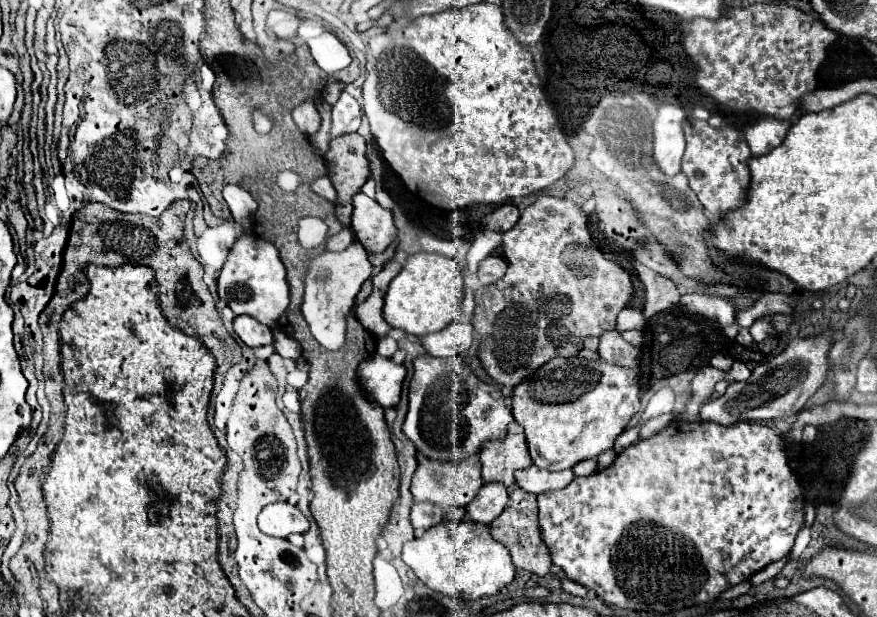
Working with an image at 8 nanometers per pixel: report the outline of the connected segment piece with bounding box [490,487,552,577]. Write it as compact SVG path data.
M514 487L510 491L510 499L506 503L506 509L500 517L496 517L490 525L490 533L496 541L508 547L512 561L520 569L528 569L540 577L544 577L552 567L552 555L548 553L548 547L544 547L544 539L540 539L540 523L538 523L538 501L534 493L528 493L520 487Z

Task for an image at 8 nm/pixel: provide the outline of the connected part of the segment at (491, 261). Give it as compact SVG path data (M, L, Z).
M486 257L478 265L478 279L482 285L496 283L506 273L506 261L502 257Z

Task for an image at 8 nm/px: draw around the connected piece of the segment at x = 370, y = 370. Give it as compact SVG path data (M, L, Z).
M372 355L364 359L358 367L358 379L362 387L384 409L396 407L396 403L400 401L404 377L406 377L406 367L382 355Z

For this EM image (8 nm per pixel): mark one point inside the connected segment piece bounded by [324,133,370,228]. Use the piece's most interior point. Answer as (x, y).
(348, 167)

